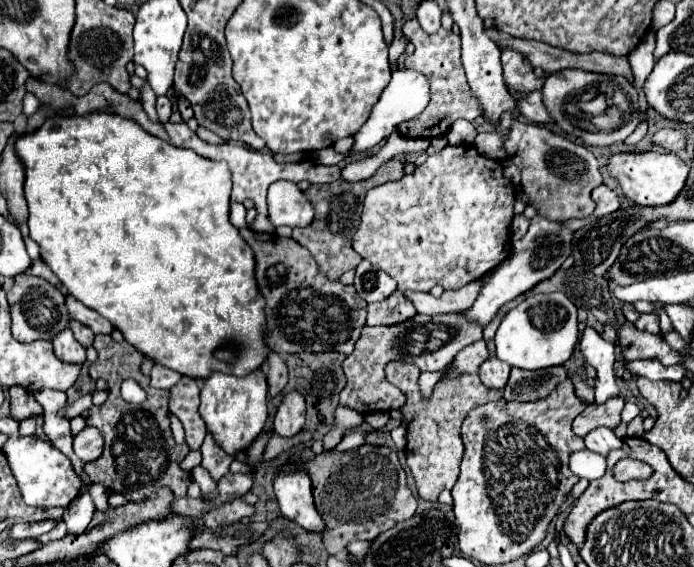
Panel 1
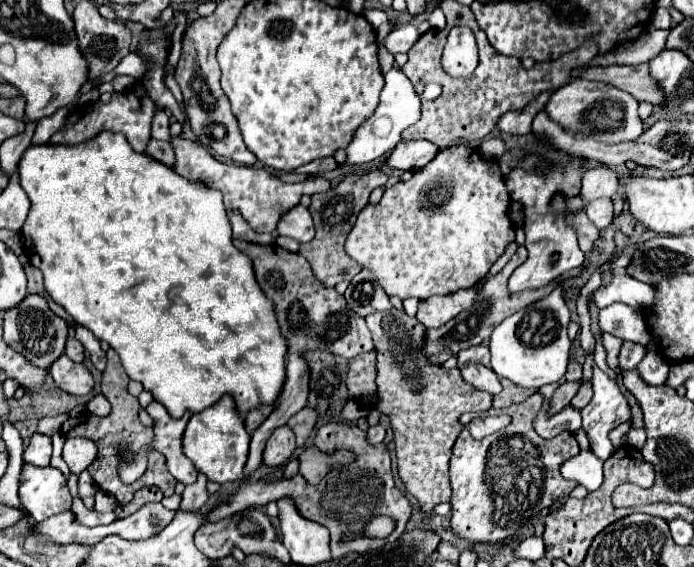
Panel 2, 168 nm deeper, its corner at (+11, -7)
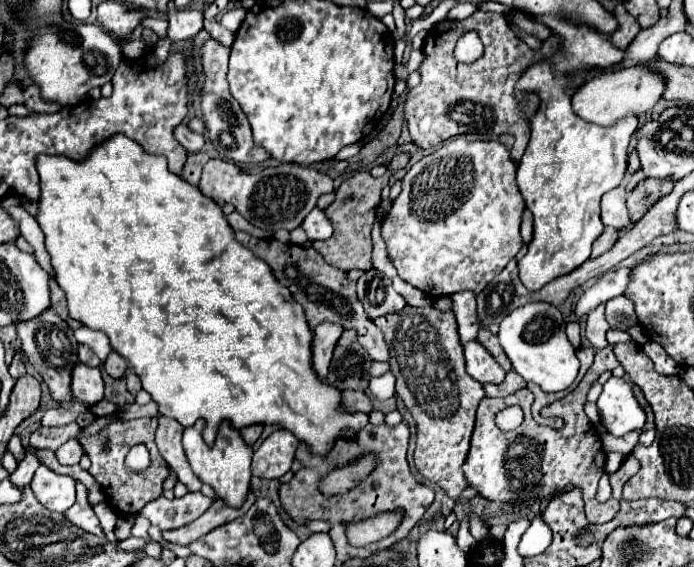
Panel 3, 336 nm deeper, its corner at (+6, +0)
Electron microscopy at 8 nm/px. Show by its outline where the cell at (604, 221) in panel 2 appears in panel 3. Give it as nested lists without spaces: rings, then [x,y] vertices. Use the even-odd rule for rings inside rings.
[[[618,186],[606,192],[606,196],[602,196],[602,222],[612,228],[624,228],[630,224],[624,186]]]

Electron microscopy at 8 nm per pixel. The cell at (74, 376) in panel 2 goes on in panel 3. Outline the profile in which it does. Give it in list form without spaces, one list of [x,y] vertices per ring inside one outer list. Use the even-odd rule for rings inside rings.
[[[78,362],[74,366],[74,372],[72,372],[70,388],[72,388],[74,398],[84,402],[86,406],[92,406],[92,404],[100,402],[102,396],[104,396],[104,382],[102,382],[100,370]]]

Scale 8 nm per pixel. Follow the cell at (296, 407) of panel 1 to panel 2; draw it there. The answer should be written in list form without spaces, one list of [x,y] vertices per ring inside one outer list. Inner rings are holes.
[[[283,425],[269,437],[265,451],[263,451],[263,465],[279,467],[291,459],[295,453],[295,433]]]

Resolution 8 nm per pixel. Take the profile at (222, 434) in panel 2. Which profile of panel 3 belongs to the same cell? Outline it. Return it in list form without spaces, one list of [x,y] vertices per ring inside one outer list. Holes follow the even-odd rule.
[[[198,420],[196,424],[192,424],[190,428],[184,430],[182,446],[188,456],[188,462],[190,462],[192,470],[198,474],[198,478],[216,490],[218,498],[222,498],[228,506],[242,506],[246,500],[246,494],[250,490],[250,478],[252,478],[250,462],[252,462],[254,450],[250,444],[244,442],[244,438],[240,436],[240,430],[236,430],[228,422],[222,422],[218,426],[214,446],[208,446],[204,442],[204,438],[202,438],[204,428],[206,428],[204,420]]]

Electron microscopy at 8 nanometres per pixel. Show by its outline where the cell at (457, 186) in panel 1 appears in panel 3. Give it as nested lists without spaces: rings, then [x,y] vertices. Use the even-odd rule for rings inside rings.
[[[454,138],[448,140],[442,148],[434,150],[432,154],[424,156],[422,160],[418,160],[408,174],[402,178],[402,192],[396,200],[392,200],[392,208],[386,214],[386,218],[382,220],[380,226],[380,234],[386,242],[386,250],[388,250],[388,258],[394,264],[394,268],[398,270],[398,276],[412,284],[414,288],[422,290],[424,294],[428,294],[430,298],[438,298],[438,296],[452,296],[456,292],[462,290],[472,290],[472,292],[482,292],[482,288],[498,274],[504,270],[506,262],[510,258],[514,258],[522,246],[522,238],[520,238],[520,222],[522,222],[522,210],[524,210],[524,200],[520,196],[520,190],[516,186],[516,164],[510,160],[508,148],[500,142],[492,142],[492,140],[468,140],[468,138]]]

